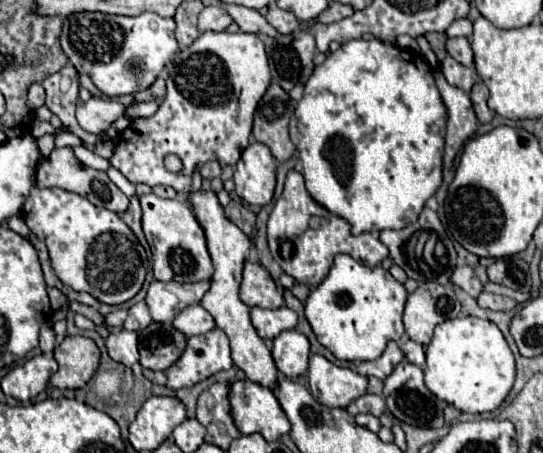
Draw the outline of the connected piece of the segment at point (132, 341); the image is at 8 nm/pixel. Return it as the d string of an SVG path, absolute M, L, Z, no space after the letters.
M129 330L121 332L111 332L105 340L107 352L115 362L121 362L125 366L133 366L139 360L139 350L137 350L137 334Z

